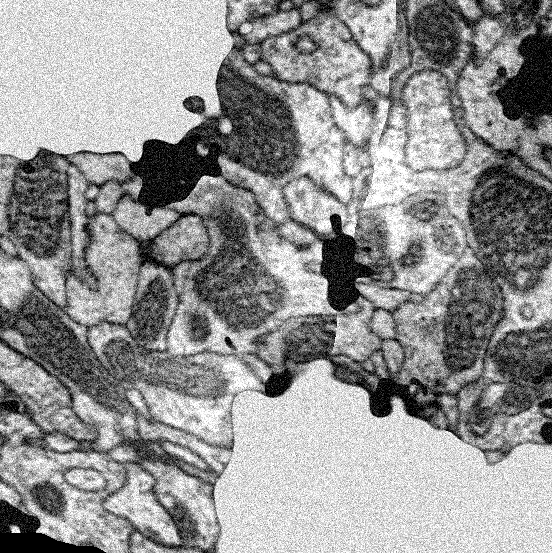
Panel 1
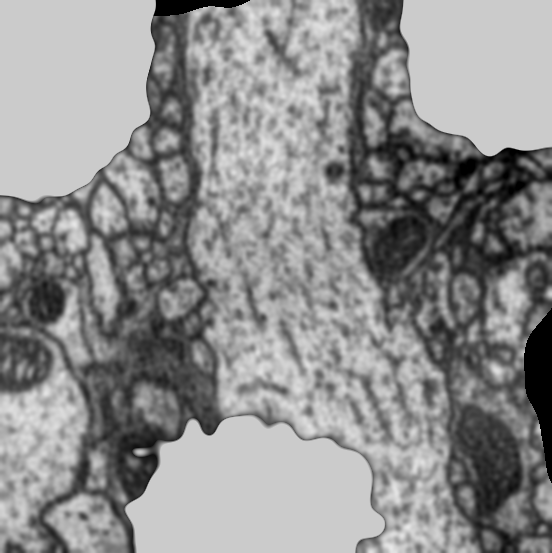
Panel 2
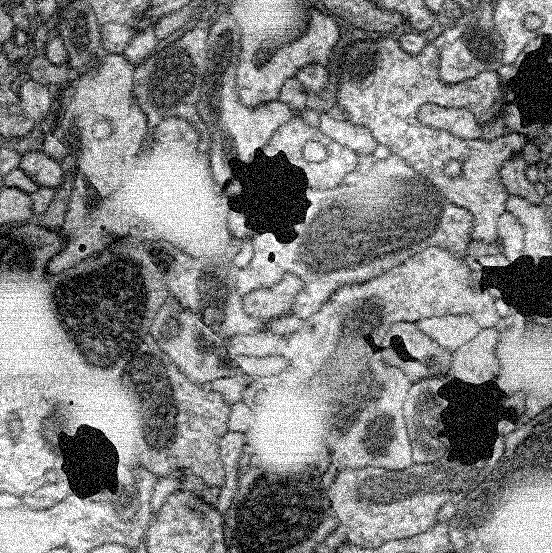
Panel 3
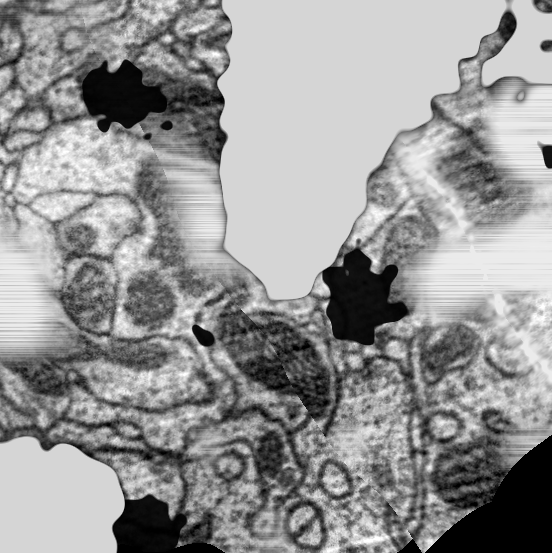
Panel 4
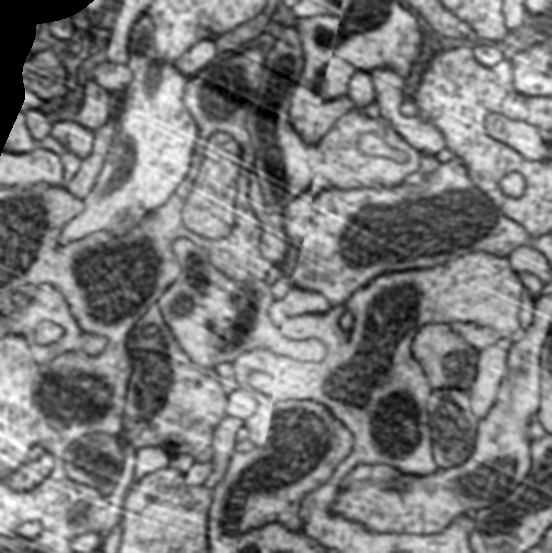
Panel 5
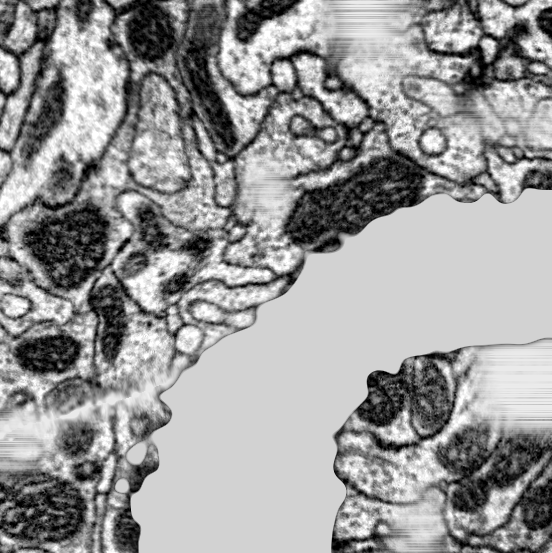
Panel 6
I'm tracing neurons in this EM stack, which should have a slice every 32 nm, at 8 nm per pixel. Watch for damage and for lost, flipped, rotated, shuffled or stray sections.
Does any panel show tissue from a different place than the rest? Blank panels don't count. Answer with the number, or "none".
2

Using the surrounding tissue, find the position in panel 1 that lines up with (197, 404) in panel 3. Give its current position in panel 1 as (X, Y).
(424, 318)

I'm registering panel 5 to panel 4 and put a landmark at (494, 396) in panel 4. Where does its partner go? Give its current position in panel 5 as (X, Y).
(35, 510)

